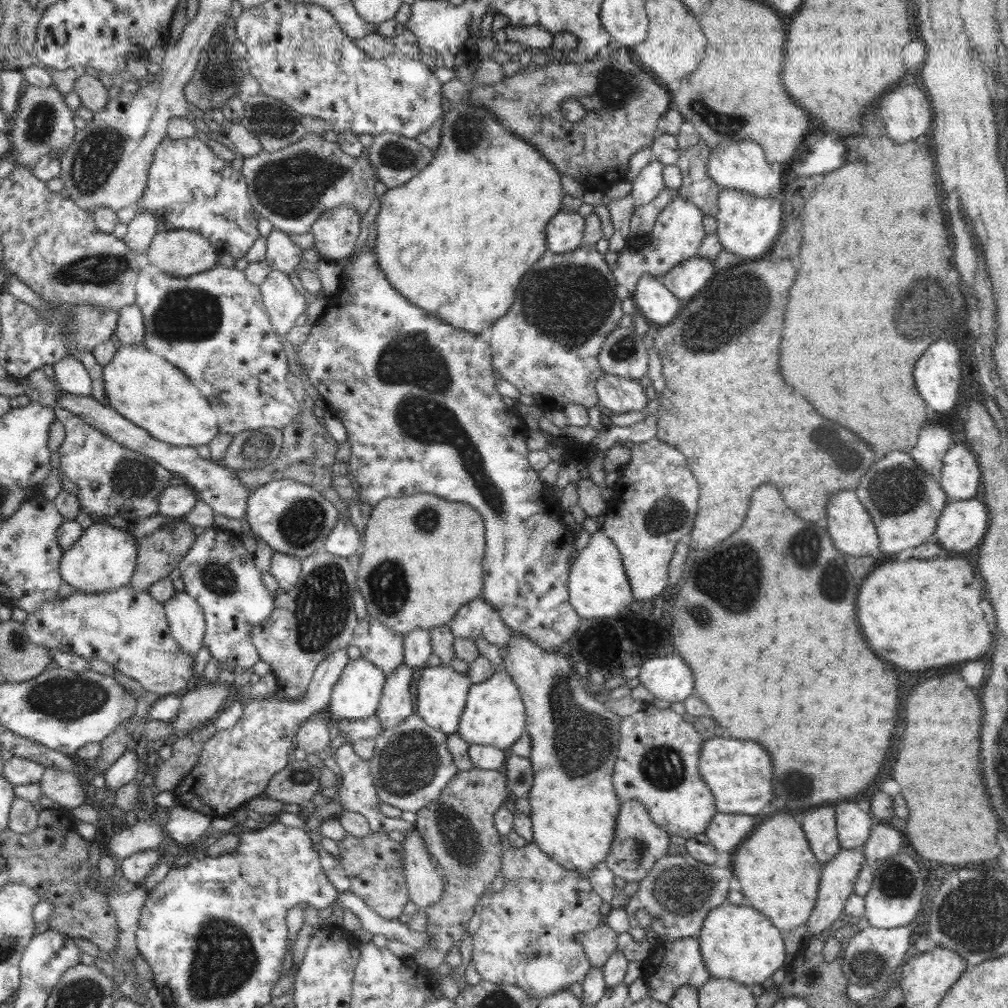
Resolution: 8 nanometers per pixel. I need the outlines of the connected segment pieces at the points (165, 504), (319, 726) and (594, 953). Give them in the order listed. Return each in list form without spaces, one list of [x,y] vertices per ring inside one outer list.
[[[168,484],[159,496],[159,512],[165,516],[184,517],[196,506],[193,488],[186,484],[172,486]]]
[[[311,716],[296,732],[296,746],[306,753],[318,754],[331,746],[334,736],[332,724]]]
[[[601,923],[594,930],[580,936],[580,943],[587,955],[591,966],[603,967],[617,948],[619,933],[612,930],[607,924]]]

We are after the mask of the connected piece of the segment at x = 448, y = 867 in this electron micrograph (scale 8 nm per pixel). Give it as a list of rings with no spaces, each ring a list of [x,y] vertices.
[[[472,769],[458,771],[444,787],[436,801],[416,813],[414,830],[420,833],[427,851],[438,862],[438,869],[446,876],[442,898],[425,908],[425,934],[431,938],[433,950],[419,950],[418,964],[436,969],[445,956],[459,946],[466,934],[468,922],[480,900],[486,900],[491,883],[501,870],[501,834],[494,826],[496,811],[510,798],[503,770]]]

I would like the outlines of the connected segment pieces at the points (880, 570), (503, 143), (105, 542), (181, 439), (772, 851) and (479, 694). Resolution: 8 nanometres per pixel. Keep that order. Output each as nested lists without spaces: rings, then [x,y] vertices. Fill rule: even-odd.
[[[909,558],[875,567],[874,572],[860,586],[856,600],[858,622],[862,626],[862,634],[866,636],[868,646],[878,658],[906,670],[922,670],[962,660],[976,660],[978,656],[986,654],[992,644],[992,634],[978,606],[980,592],[974,586],[975,575],[975,567],[972,568],[964,558]]]
[[[463,101],[458,106],[458,110],[447,108],[440,123],[440,143],[433,151],[430,164],[407,184],[389,189],[386,194],[378,198],[380,210],[375,219],[377,224],[376,259],[378,259],[378,267],[384,272],[388,282],[391,282],[391,285],[414,306],[425,310],[428,314],[435,314],[450,326],[472,334],[479,334],[486,332],[495,320],[508,312],[508,308],[514,302],[514,292],[516,292],[516,286],[520,284],[520,278],[548,251],[545,228],[552,216],[563,210],[562,198],[566,192],[562,186],[562,174],[547,158],[543,157],[536,146],[524,141],[522,137],[518,137],[518,134],[512,133],[508,127],[504,127],[496,119],[496,115],[492,115],[479,104]]]
[[[94,521],[83,530],[82,536],[63,552],[59,566],[61,579],[74,586],[76,591],[84,593],[104,593],[128,585],[136,566],[137,540],[130,528],[118,529],[108,523]]]
[[[143,343],[121,345],[114,353],[113,359],[103,366],[103,381],[104,391],[108,397],[107,405],[132,424],[147,430],[156,440],[179,447],[197,447],[208,444],[219,434],[217,416],[211,409],[208,399],[179,368],[170,361],[152,354]]]
[[[772,814],[774,816],[768,815],[768,819],[753,829],[750,838],[734,850],[730,867],[741,884],[741,893],[750,901],[749,906],[760,911],[778,930],[785,933],[802,926],[810,918],[817,901],[822,864],[811,851],[800,821],[790,814]]]
[[[503,670],[494,672],[491,678],[469,688],[457,734],[467,743],[495,746],[504,750],[522,736],[525,724],[525,706],[520,691],[511,676]]]

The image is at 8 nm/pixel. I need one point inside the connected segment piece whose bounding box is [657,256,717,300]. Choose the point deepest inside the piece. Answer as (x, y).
(689, 277)

